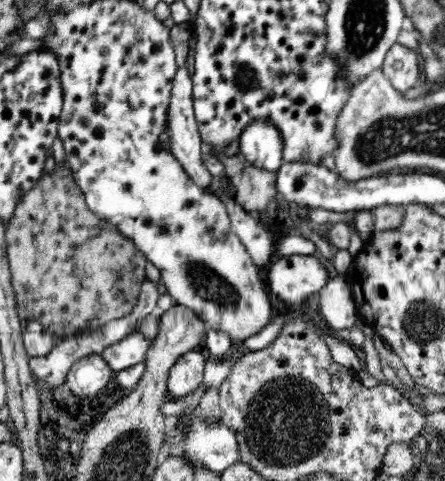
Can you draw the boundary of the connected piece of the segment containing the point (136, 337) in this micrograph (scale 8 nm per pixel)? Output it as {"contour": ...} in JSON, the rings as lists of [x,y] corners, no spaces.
{"contour":[[[134,332],[106,348],[102,357],[108,361],[108,366],[113,371],[118,372],[117,370],[142,363],[148,347],[149,340],[142,333]]]}

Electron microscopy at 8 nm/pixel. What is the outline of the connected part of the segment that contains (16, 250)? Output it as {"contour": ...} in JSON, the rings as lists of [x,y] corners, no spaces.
{"contour":[[[67,158],[15,202],[8,226],[8,257],[12,290],[19,319],[39,322],[60,339],[128,316],[139,299],[145,277],[146,258],[136,244],[114,224],[108,224],[90,210],[85,194],[74,179]]]}

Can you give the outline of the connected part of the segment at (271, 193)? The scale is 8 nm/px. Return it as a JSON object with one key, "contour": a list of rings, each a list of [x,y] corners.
{"contour":[[[245,163],[241,173],[237,176],[237,182],[235,183],[237,196],[234,199],[247,211],[258,214],[267,207],[266,203],[268,200],[278,194],[278,189],[276,189],[276,180],[277,172],[263,170],[262,168],[257,168],[254,164]]]}

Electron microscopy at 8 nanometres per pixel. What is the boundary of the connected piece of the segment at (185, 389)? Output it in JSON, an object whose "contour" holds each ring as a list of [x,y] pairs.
{"contour":[[[197,351],[186,352],[173,364],[169,370],[167,390],[172,397],[187,395],[195,397],[195,391],[203,383],[204,355]]]}

